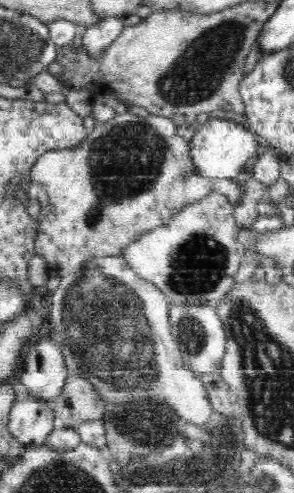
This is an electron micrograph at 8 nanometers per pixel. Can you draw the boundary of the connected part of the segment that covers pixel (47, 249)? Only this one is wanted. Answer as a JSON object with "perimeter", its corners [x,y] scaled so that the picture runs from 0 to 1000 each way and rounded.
{"perimeter":[[[446,229],[395,231],[357,249],[327,249],[299,280],[265,296],[170,302],[136,314],[95,367],[143,375],[163,391],[163,418],[129,432],[136,444],[119,491],[122,517],[163,533],[160,554],[214,562],[272,548],[282,531],[347,519],[415,517],[463,487],[558,452],[578,450],[616,422],[677,410],[714,389],[752,389],[799,416],[823,402],[823,375],[793,363],[680,361],[660,353],[643,320],[643,286],[619,280],[602,252],[517,229],[476,237]]]}

